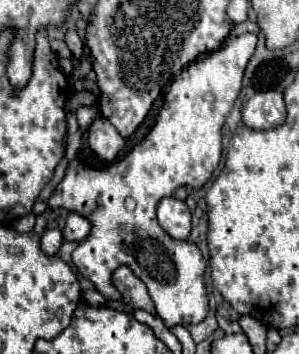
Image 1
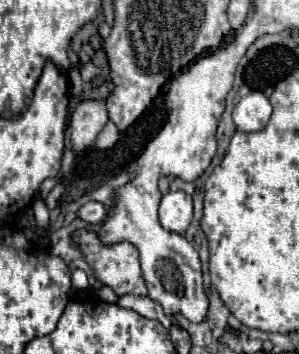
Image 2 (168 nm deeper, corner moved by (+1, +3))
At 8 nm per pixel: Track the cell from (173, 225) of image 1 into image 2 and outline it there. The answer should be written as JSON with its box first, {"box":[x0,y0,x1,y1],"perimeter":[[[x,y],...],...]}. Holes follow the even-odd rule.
{"box":[159,192,193,234],"perimeter":[[[169,192],[159,204],[159,222],[165,230],[185,234],[193,218],[193,202],[185,192]]]}

